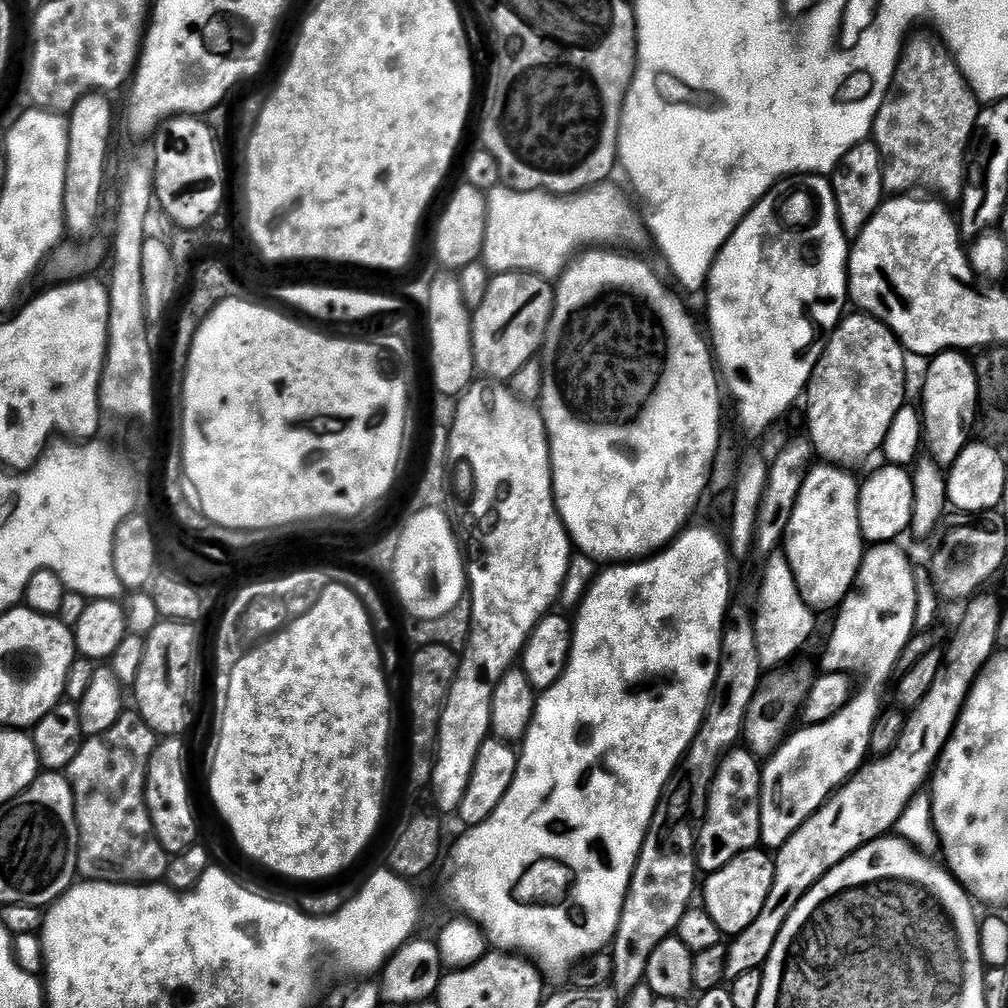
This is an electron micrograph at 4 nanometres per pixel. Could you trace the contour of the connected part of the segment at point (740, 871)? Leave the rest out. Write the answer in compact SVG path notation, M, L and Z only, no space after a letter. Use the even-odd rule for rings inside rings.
M757 846L738 854L734 858L730 858L730 862L726 862L726 866L722 866L722 870L707 873L703 877L702 896L704 892L704 900L702 900L702 906L710 914L710 918L714 918L718 930L725 937L735 938L739 932L746 930L746 926L750 926L750 922L754 922L754 918L759 914L761 906L764 905L764 899L772 885L772 875L775 873L775 859L763 847Z

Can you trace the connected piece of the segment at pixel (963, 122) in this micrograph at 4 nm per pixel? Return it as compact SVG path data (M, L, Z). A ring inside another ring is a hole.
M909 39L905 43L892 76L892 86L872 123L871 139L878 146L884 163L885 193L912 194L917 191L915 188L925 188L928 191L925 193L941 201L956 202L963 197L966 187L964 151L972 132L974 136L977 131L976 119L980 116L982 104L952 59L951 52L943 43L932 40Z

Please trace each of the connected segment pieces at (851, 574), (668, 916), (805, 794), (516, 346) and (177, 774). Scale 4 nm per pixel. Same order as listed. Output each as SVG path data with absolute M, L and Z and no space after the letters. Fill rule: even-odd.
M840 466L813 467L804 479L804 485L798 494L798 502L790 514L788 530L784 533L782 551L788 557L788 565L794 574L802 598L813 610L832 607L835 609L843 604L856 583L856 575L866 551L866 541L860 534L858 522L860 484L848 472L851 471Z
M685 752L676 767L668 785L660 796L660 804L654 810L654 818L642 842L640 856L636 859L636 869L624 899L624 909L620 915L620 925L616 938L610 945L614 970L610 987L617 997L626 998L639 984L645 983L646 962L654 954L654 946L675 933L682 914L693 903L692 895L698 892L698 865L696 854L682 852L682 844L696 844L696 836L684 836L686 824L692 810L701 813L707 804L708 791L696 790L696 786L686 784L684 776L690 766L690 753Z
M857 691L837 716L831 716L825 724L809 724L801 727L801 732L793 731L775 753L767 757L762 768L760 789L760 844L768 850L778 850L828 801L836 789L840 788L869 759L872 747L872 727L881 715L880 704L872 692Z
M501 272L493 275L488 282L486 290L486 298L482 298L482 306L478 306L471 313L472 317L472 359L474 368L477 373L485 372L485 377L491 378L496 382L511 381L514 374L518 374L518 370L522 370L522 366L526 366L526 362L530 362L541 351L544 337L548 335L548 324L552 321L552 308L556 305L556 294L553 285L549 283L543 276L536 276L532 272Z
M164 738L157 743L148 761L148 782L146 799L152 829L165 852L184 852L191 844L197 843L196 816L192 813L192 800L188 797L188 772L184 769L184 743L180 738Z

